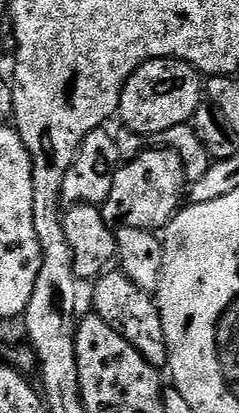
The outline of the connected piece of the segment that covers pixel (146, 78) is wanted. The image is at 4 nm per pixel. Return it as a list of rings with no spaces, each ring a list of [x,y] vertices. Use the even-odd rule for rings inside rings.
[[[152,58],[127,80],[121,93],[120,125],[140,134],[162,134],[167,128],[192,123],[203,101],[203,75],[177,58]]]

